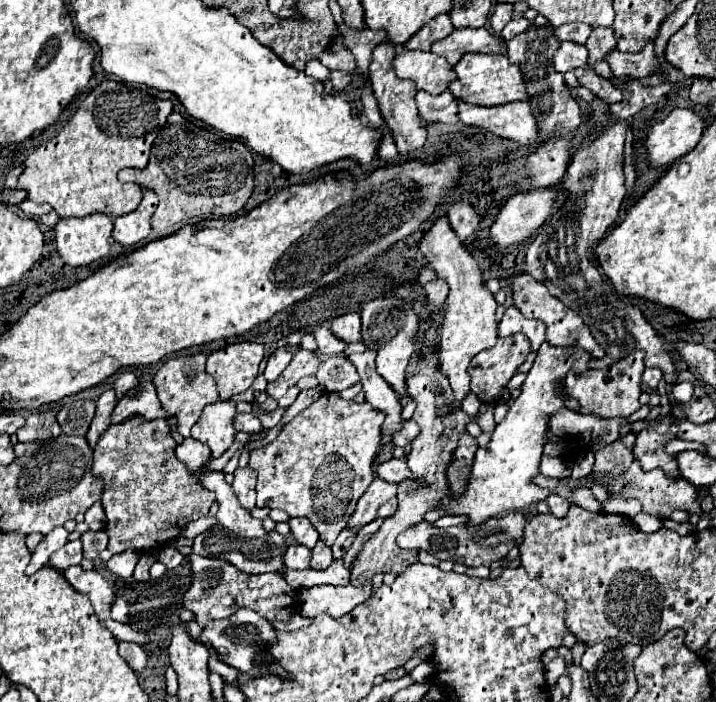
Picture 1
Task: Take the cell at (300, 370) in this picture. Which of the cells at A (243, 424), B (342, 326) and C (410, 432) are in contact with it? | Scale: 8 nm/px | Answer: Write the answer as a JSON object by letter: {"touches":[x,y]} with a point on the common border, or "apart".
{"A":"apart","B":"apart","C":"apart"}

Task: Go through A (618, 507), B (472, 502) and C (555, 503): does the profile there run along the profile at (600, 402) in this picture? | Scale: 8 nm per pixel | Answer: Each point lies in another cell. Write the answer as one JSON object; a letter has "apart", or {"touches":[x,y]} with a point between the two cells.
{"A":"apart","B":{"touches":[574,372]},"C":"apart"}

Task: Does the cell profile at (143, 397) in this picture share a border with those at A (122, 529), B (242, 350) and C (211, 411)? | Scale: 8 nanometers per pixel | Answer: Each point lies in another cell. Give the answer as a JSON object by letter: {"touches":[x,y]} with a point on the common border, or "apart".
{"A":{"touches":[142,417]},"B":"apart","C":"apart"}

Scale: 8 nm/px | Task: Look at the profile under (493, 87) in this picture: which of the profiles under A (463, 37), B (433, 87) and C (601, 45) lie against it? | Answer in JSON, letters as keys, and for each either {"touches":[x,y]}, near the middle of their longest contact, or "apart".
{"A":{"touches":[479,52]},"B":{"touches":[453,79]},"C":"apart"}

